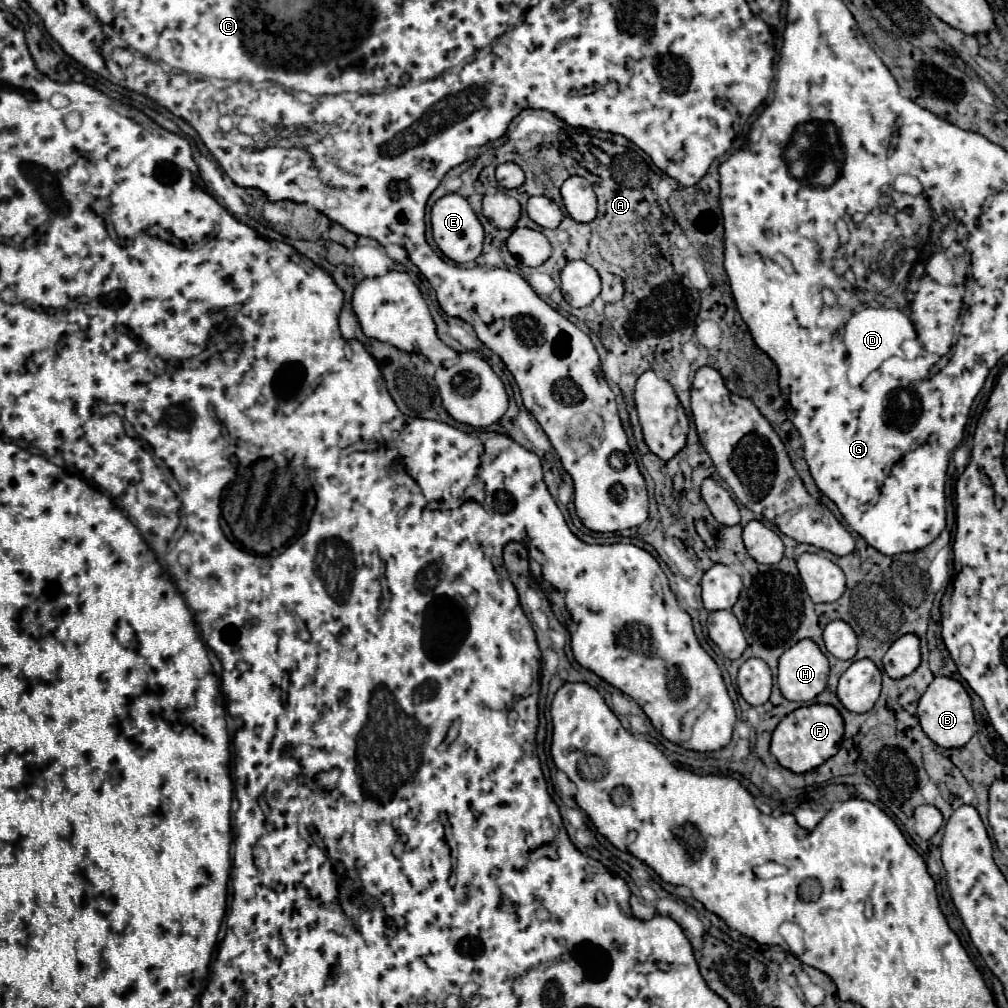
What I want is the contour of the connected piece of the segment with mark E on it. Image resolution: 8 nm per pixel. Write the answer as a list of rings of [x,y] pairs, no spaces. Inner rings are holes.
[[[449,193],[449,195],[441,197],[439,201],[435,201],[433,211],[431,211],[431,223],[433,223],[433,237],[437,241],[437,247],[451,261],[467,263],[467,261],[473,261],[481,255],[485,231],[465,197],[457,195],[457,193]]]

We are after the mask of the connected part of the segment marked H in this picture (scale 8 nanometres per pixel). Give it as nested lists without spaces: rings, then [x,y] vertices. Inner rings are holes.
[[[801,639],[779,657],[779,689],[789,701],[813,701],[827,685],[829,661],[811,641]]]

